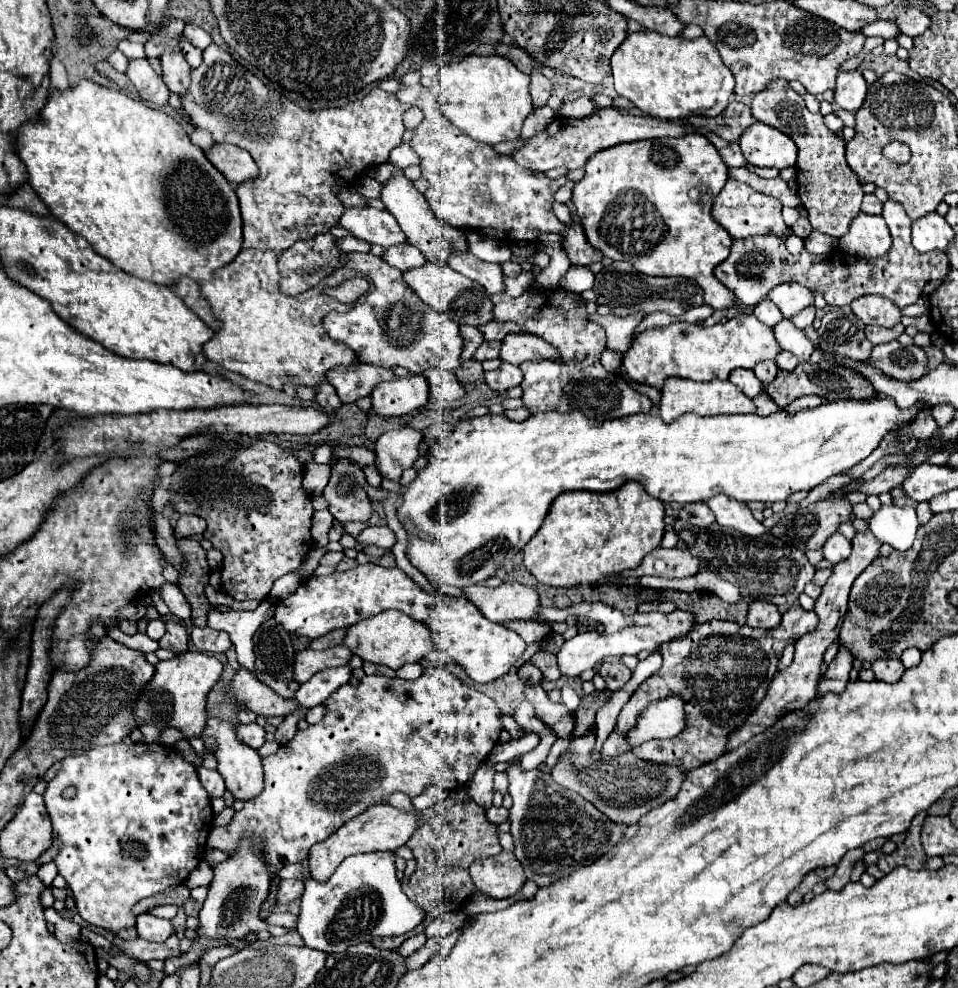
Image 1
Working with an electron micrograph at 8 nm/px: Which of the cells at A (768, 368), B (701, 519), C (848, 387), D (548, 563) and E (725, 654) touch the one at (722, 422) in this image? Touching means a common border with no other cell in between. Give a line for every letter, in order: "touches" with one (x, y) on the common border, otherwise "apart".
A: apart
B: touches (692, 502)
C: touches (854, 398)
D: touches (595, 492)
E: apart

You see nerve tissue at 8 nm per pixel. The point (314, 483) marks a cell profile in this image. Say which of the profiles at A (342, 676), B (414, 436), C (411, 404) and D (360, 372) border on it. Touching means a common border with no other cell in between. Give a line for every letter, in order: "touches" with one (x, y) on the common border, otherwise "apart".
A: apart
B: apart
C: apart
D: apart

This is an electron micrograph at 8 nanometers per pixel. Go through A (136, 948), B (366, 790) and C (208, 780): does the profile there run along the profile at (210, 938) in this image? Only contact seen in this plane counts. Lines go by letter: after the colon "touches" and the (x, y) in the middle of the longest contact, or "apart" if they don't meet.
A: touches (174, 956)
B: touches (260, 849)
C: apart

